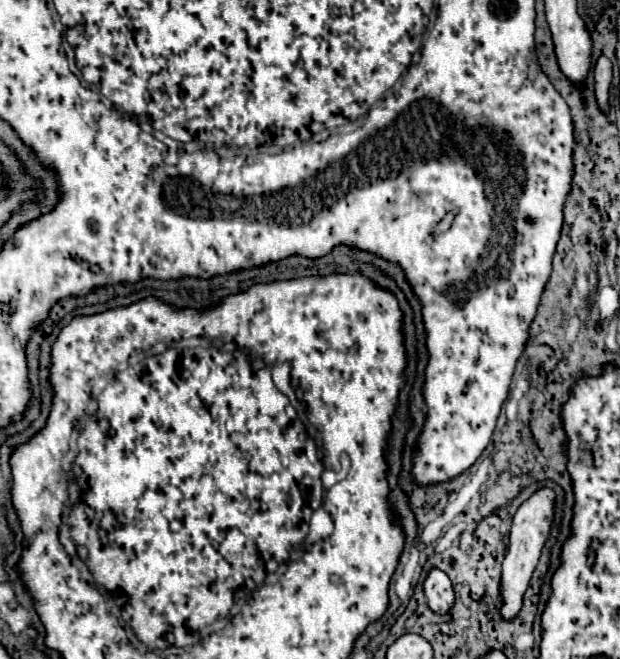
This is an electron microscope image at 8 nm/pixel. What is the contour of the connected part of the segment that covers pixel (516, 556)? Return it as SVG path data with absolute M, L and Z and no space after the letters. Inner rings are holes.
M542 487L530 499L526 499L514 515L514 523L512 523L512 531L510 531L510 547L508 547L508 555L502 563L502 601L504 601L504 605L502 605L500 613L504 619L516 617L522 607L522 595L524 595L528 581L536 569L536 563L542 555L542 547L546 545L546 541L550 537L550 529L554 523L554 503L556 503L554 489Z

